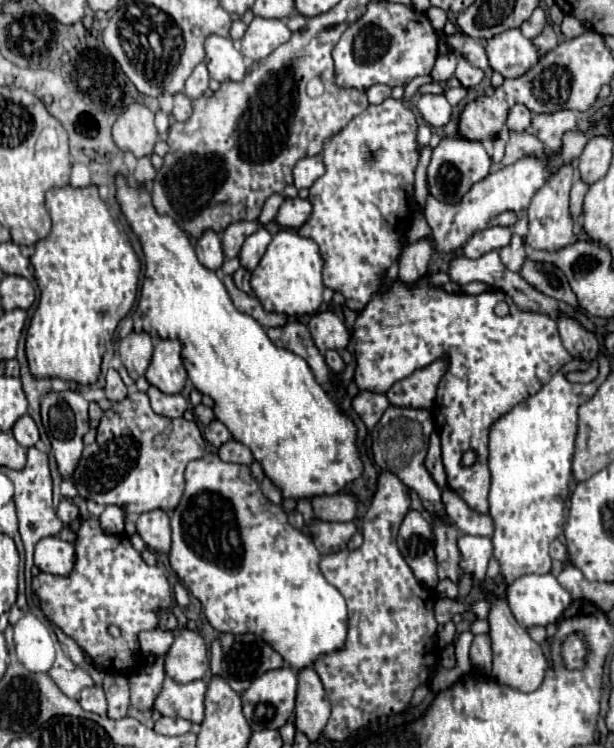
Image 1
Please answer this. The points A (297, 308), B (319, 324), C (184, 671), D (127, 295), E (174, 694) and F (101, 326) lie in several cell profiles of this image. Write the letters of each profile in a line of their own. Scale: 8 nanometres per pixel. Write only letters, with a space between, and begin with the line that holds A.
A
B
C
D F
E

